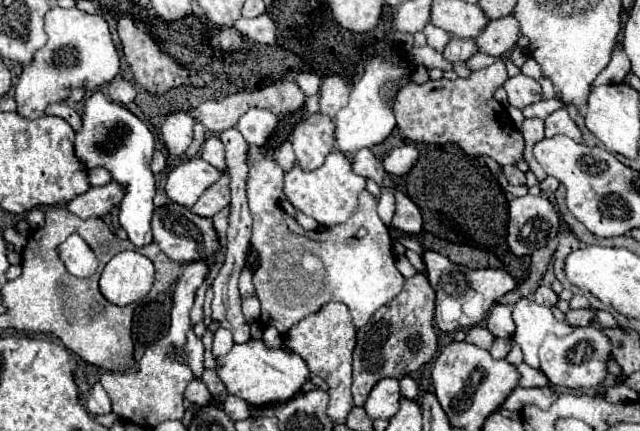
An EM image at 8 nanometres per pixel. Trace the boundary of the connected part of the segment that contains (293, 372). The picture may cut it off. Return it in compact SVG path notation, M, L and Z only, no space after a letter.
M248 340L244 344L234 344L226 356L218 358L216 372L224 382L228 394L246 400L250 406L286 402L294 394L298 394L312 376L308 364L296 352L288 352L284 348L268 348L264 340Z

